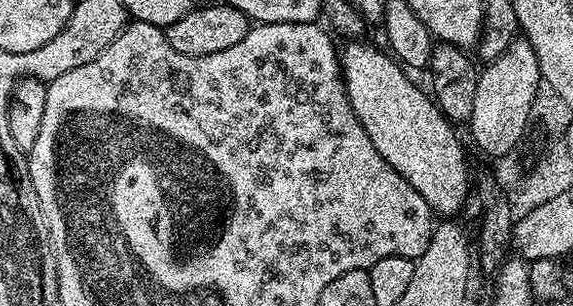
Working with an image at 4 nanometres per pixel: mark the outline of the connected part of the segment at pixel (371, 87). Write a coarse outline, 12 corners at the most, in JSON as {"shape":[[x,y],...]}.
{"shape":[[347,42],[369,142],[451,218],[469,194],[459,136],[382,47]]}

